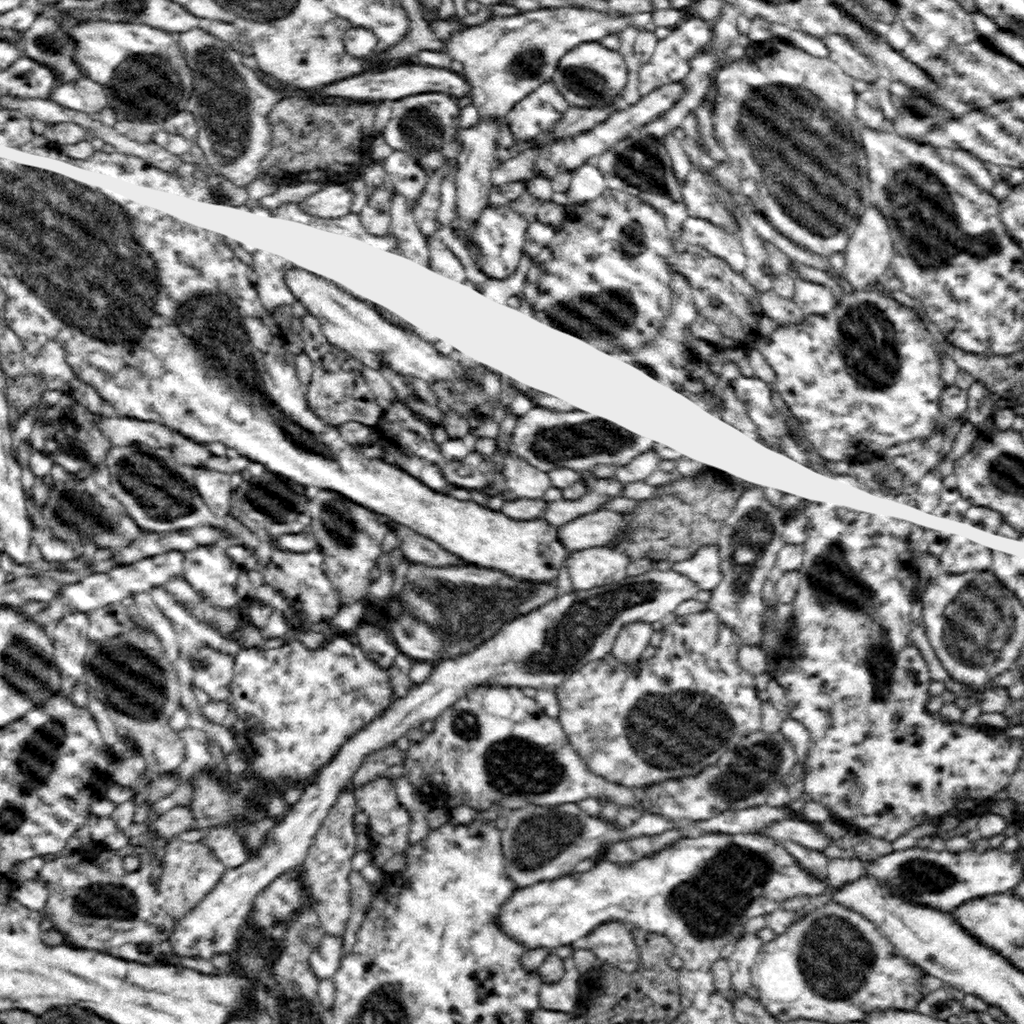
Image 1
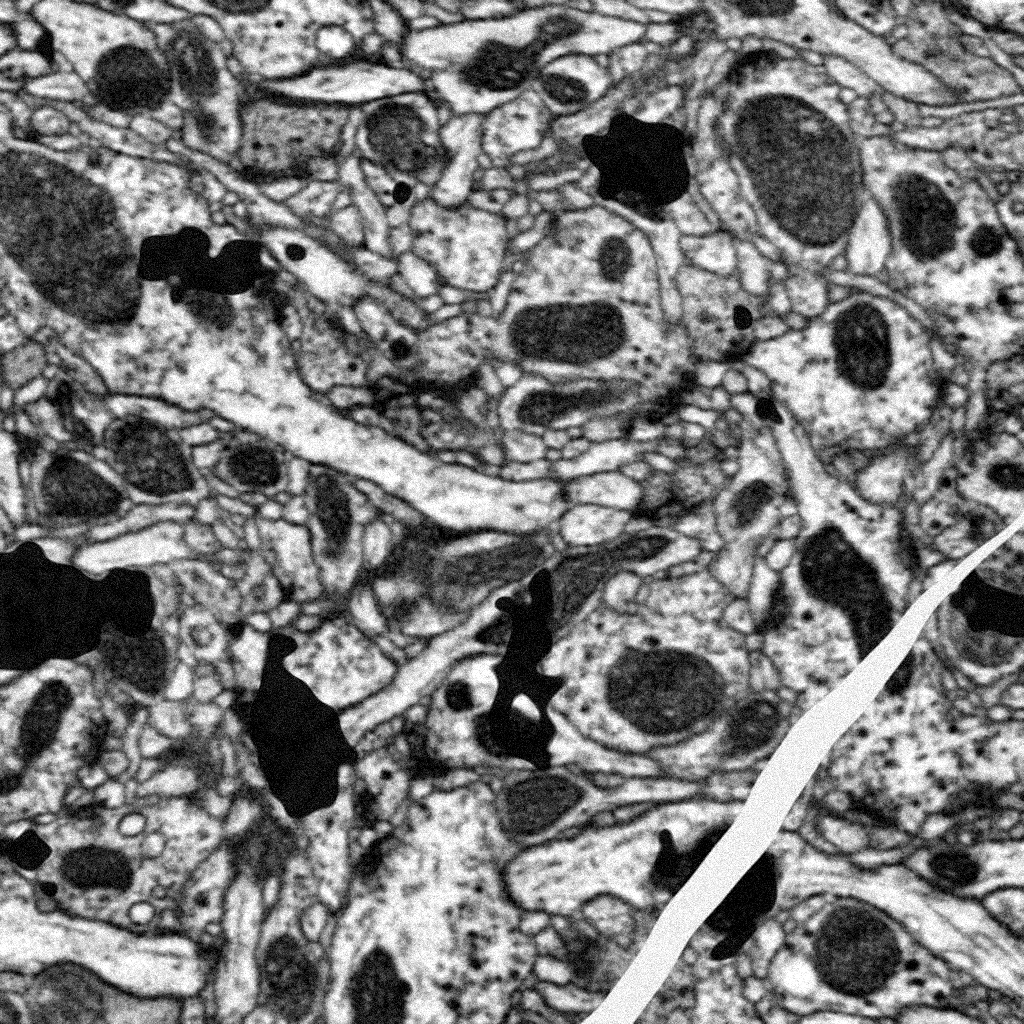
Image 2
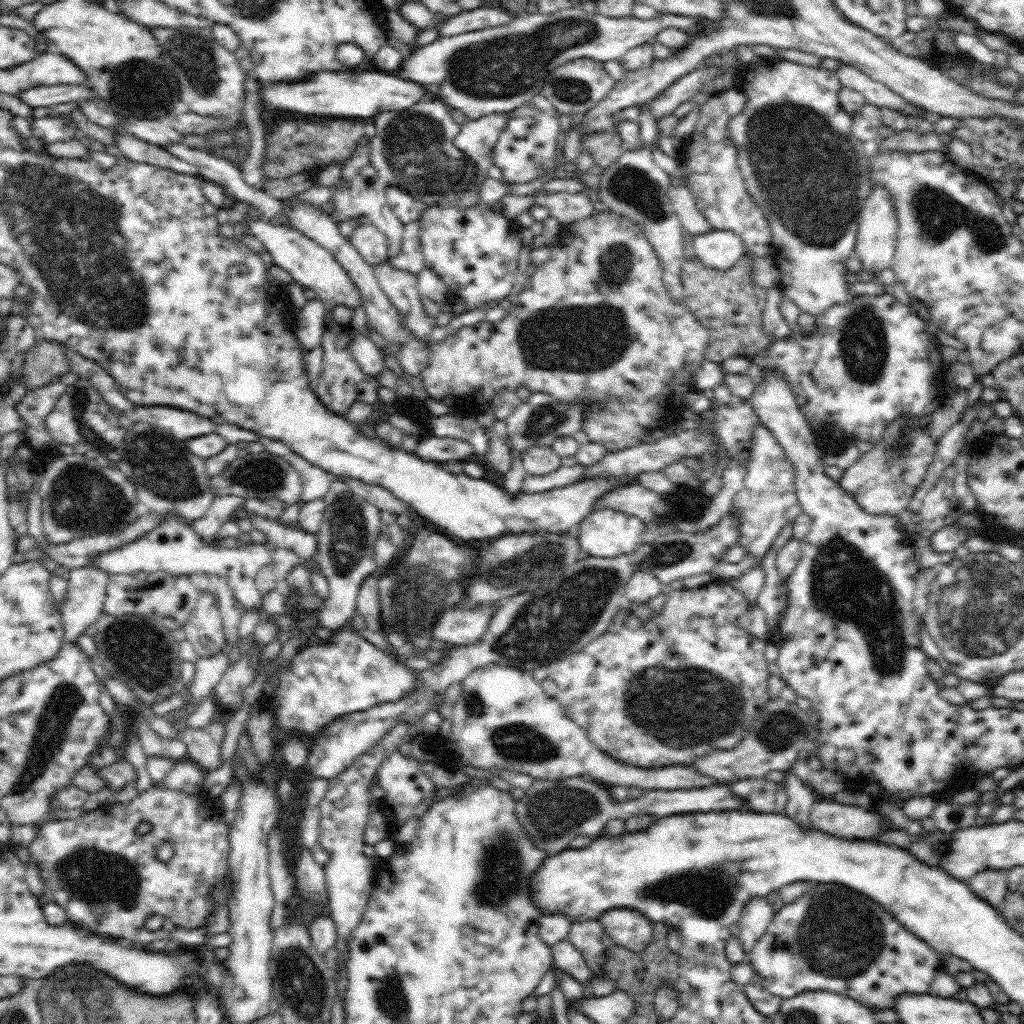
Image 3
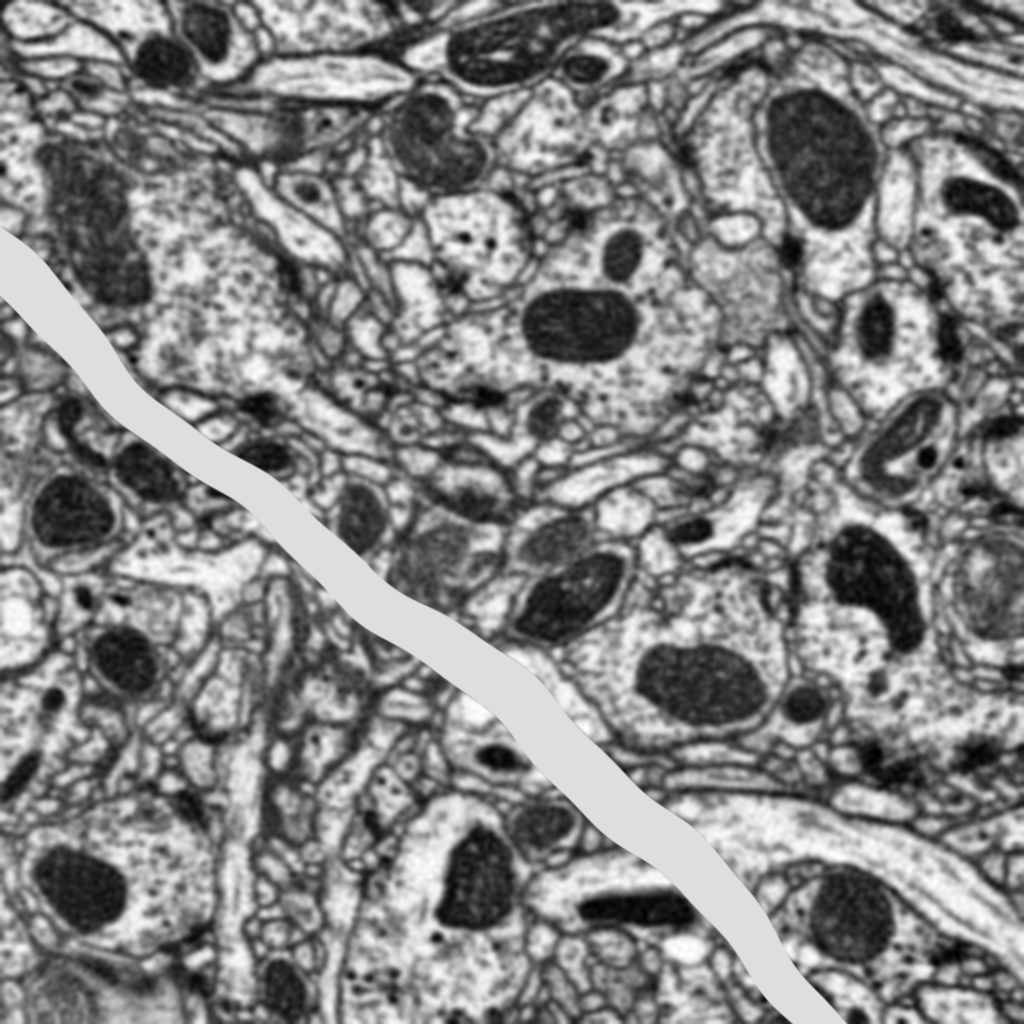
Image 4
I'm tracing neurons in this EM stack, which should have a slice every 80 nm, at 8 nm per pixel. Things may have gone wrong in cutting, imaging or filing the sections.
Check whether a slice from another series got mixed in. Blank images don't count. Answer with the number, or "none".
none

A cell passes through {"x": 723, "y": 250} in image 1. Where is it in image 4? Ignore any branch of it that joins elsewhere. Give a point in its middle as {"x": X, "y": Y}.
{"x": 734, "y": 231}

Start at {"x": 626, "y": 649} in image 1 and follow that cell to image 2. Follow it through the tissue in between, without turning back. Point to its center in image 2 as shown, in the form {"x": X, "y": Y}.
{"x": 621, "y": 589}

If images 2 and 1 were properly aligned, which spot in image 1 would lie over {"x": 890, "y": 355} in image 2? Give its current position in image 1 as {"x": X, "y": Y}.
{"x": 894, "y": 354}

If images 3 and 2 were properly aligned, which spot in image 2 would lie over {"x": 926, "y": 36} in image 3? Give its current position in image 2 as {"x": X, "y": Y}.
{"x": 920, "y": 31}

